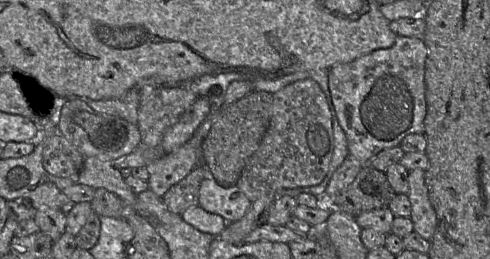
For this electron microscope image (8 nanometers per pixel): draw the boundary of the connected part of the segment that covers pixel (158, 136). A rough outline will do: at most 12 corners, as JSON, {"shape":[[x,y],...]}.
{"shape":[[186,84],[139,87],[142,144],[165,131],[199,98]]}

